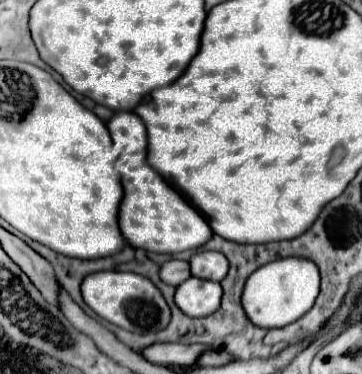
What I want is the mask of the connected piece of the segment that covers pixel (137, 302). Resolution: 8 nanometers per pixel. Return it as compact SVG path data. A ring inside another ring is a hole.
M99 271L85 277L83 285L85 303L105 321L133 333L157 333L171 321L171 309L159 289L143 275L121 271Z

